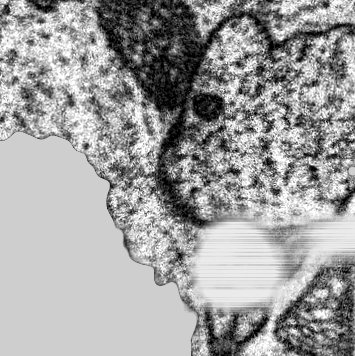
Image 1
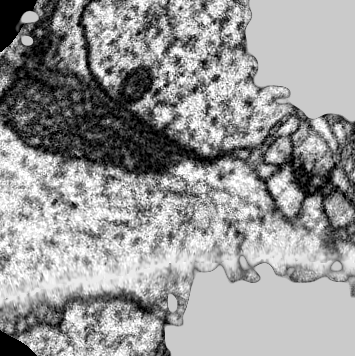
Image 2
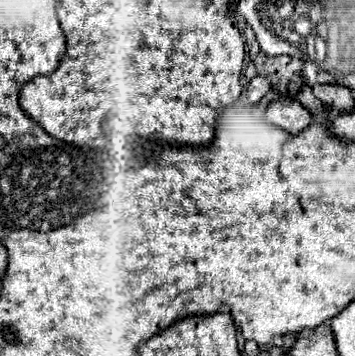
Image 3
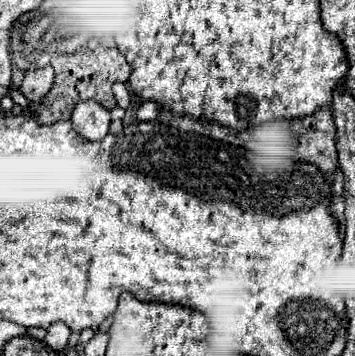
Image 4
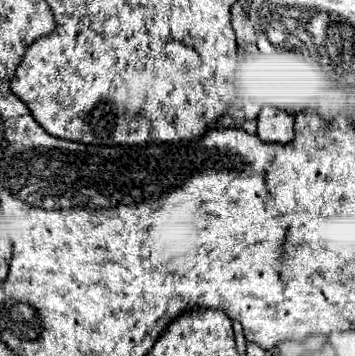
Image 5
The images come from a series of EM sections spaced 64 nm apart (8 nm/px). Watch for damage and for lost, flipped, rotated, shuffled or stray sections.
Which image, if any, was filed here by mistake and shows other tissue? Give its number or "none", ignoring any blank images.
none

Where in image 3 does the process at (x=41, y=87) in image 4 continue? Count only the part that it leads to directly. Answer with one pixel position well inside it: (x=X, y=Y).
(x=335, y=97)

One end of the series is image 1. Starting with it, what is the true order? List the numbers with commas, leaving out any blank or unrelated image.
1, 3, 2, 5, 4

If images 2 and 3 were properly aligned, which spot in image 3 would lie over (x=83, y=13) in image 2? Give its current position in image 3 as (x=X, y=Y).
(x=19, y=98)

